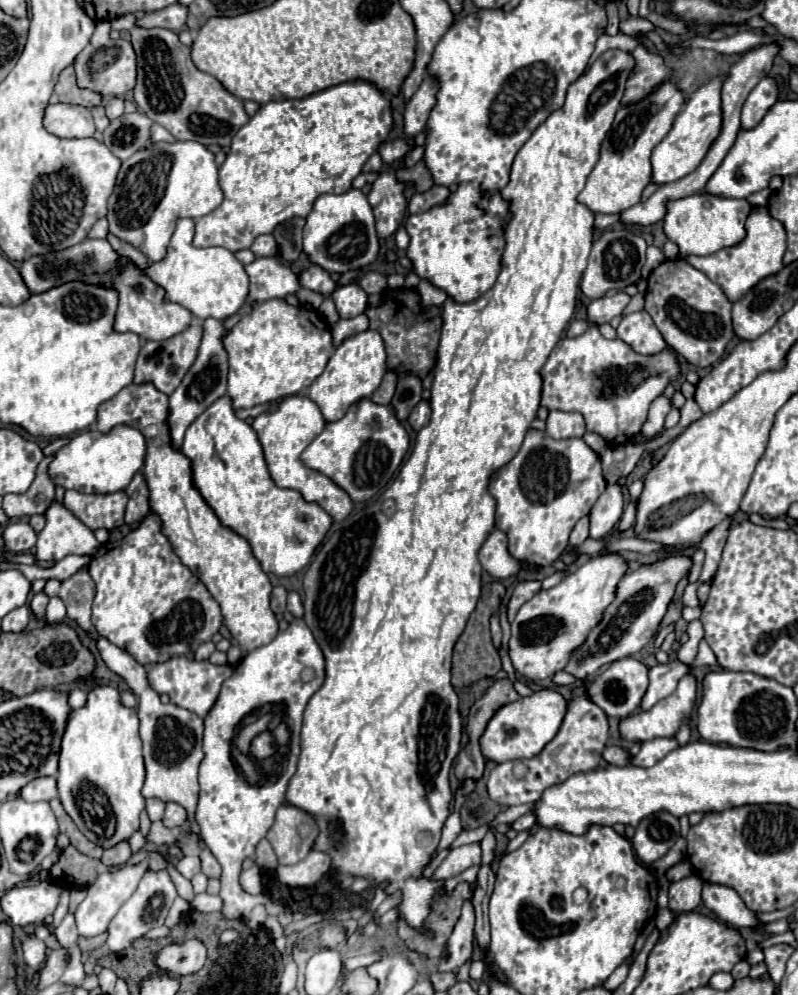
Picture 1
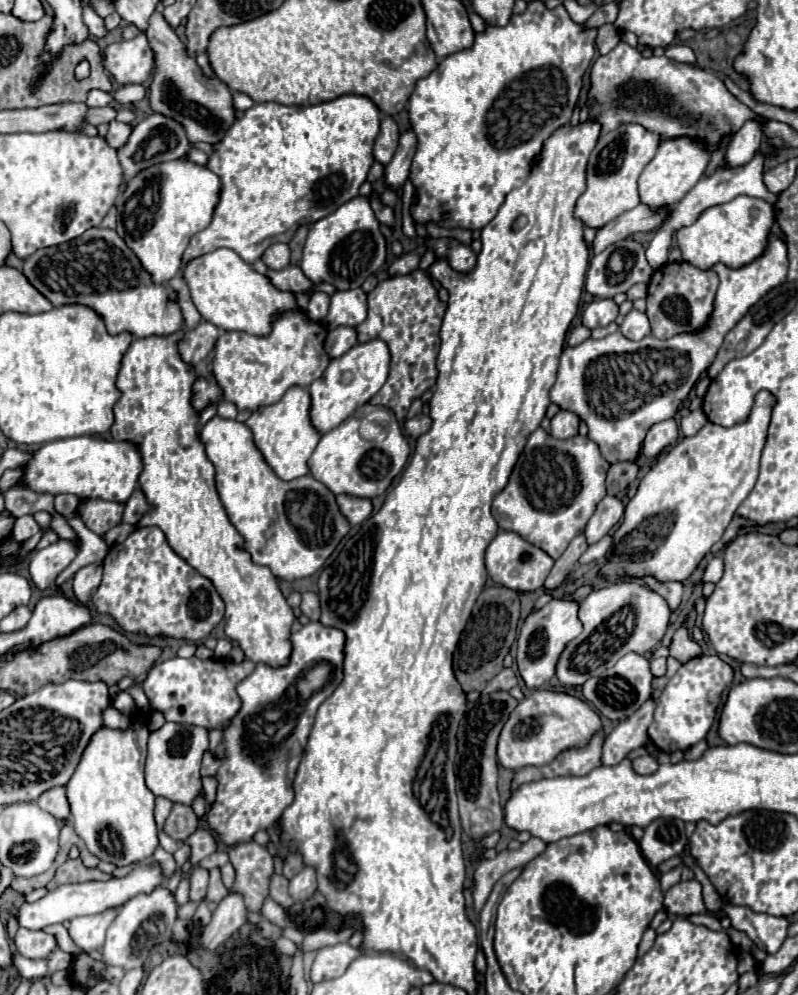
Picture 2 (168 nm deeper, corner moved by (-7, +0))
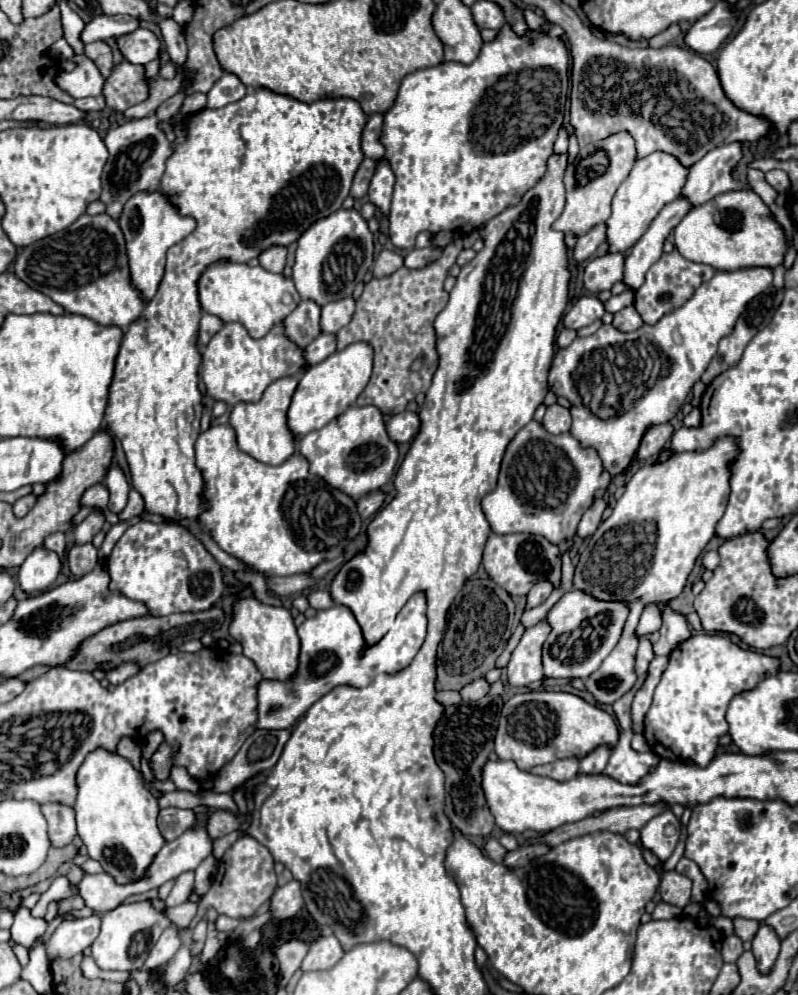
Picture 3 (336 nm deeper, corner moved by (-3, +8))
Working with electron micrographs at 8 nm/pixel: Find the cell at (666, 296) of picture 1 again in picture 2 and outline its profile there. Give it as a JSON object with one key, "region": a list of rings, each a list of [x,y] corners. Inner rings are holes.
{"region":[[[686,261],[666,263],[662,269],[656,269],[648,283],[648,307],[646,315],[652,325],[652,335],[658,339],[672,337],[674,333],[700,331],[714,307],[714,295],[718,289],[718,275],[714,271],[702,271]]]}

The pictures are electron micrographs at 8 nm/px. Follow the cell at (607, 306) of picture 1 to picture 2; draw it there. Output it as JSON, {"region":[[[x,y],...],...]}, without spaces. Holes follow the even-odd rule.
{"region":[[[596,299],[582,313],[582,325],[588,329],[604,327],[618,315],[618,305],[612,299]]]}

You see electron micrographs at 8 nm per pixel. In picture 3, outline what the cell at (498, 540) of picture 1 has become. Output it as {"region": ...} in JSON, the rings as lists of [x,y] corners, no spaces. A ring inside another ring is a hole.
{"region":[[[492,533],[484,547],[482,567],[494,583],[504,587],[510,595],[526,595],[534,583],[540,579],[550,579],[554,587],[560,583],[560,551],[540,535],[498,535]]]}

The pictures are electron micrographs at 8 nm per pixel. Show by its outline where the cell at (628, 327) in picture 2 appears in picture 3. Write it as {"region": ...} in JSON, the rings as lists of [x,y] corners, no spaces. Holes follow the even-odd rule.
{"region":[[[628,305],[622,311],[618,311],[614,315],[614,321],[612,321],[612,325],[620,331],[636,331],[636,329],[642,327],[642,323],[644,321],[642,321],[640,313],[634,309],[634,305]]]}

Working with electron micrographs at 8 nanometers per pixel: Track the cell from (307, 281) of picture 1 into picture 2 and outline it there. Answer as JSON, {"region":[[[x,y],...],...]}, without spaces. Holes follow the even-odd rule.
{"region":[[[316,291],[312,297],[310,297],[310,303],[308,307],[304,309],[306,317],[314,323],[322,323],[326,319],[326,313],[328,313],[328,307],[330,307],[330,297],[322,291]]]}

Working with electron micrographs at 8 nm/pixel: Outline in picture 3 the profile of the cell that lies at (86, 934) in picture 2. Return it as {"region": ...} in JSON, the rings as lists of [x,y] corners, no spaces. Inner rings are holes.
{"region":[[[94,913],[90,917],[78,917],[62,921],[56,933],[50,937],[48,943],[48,959],[68,959],[76,953],[82,953],[86,947],[94,943],[94,937],[98,937],[100,929],[100,917]]]}

